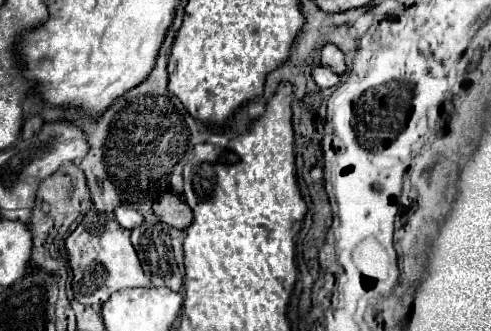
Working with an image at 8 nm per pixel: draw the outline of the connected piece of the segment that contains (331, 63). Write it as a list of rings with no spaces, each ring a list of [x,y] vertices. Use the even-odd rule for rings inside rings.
[[[325,44],[325,46],[321,48],[321,66],[333,70],[335,74],[343,74],[343,72],[345,72],[343,52],[341,52],[335,44]]]

